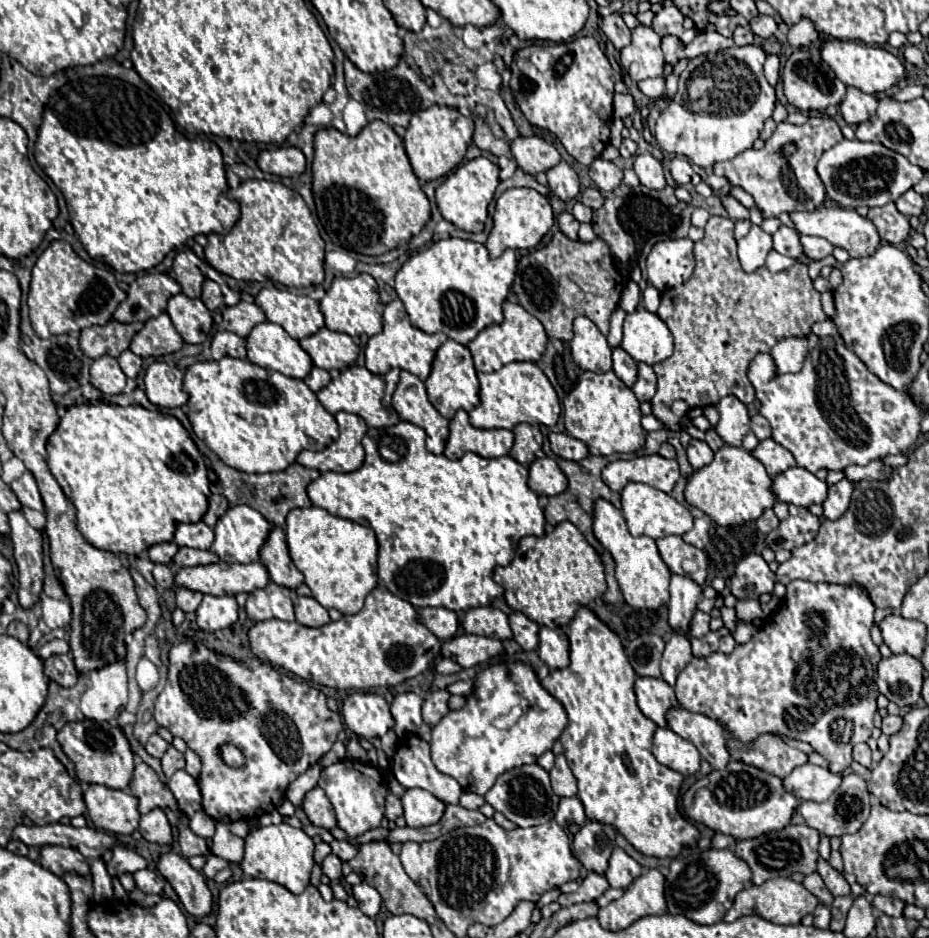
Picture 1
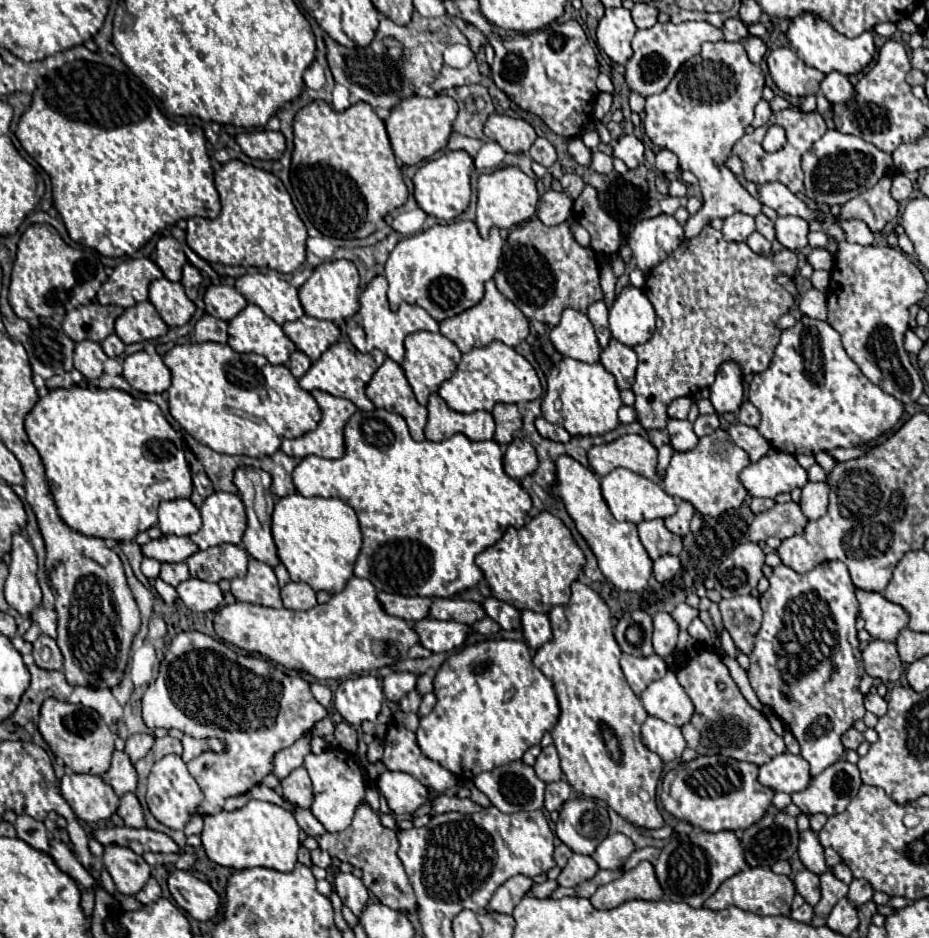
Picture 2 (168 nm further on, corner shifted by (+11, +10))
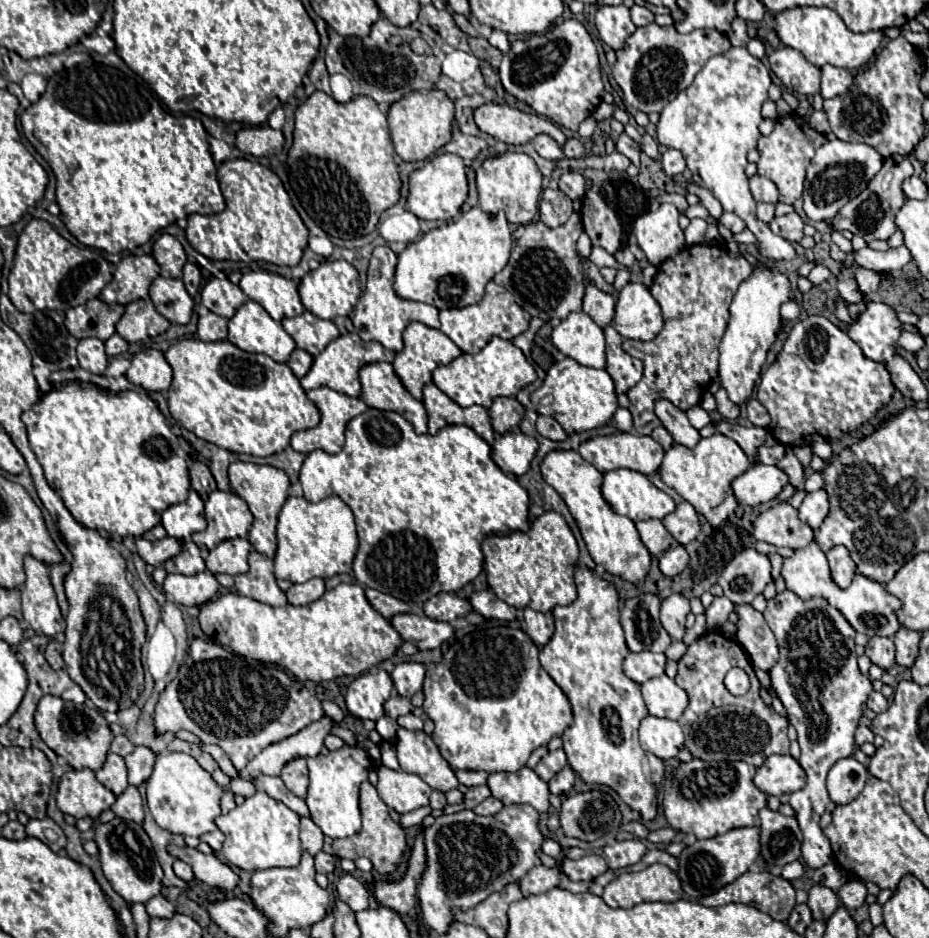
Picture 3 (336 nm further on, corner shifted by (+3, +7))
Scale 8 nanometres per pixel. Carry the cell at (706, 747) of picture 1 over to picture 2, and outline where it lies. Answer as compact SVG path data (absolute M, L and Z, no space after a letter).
M668 671L664 679L658 679L656 683L650 683L640 693L642 705L648 711L648 715L658 717L670 725L682 727L694 713L694 705L682 685L678 683L676 675Z

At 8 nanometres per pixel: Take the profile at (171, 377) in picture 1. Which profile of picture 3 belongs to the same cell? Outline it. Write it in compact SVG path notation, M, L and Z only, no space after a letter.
M148 348L132 358L126 378L148 392L166 392L172 384L172 368L160 350Z

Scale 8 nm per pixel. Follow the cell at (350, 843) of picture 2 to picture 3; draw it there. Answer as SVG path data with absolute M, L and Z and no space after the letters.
M364 782L364 786L360 786L360 812L362 812L362 828L360 832L356 832L350 838L342 838L342 840L334 840L332 842L332 854L338 858L348 858L348 860L356 860L360 856L366 856L372 864L374 870L378 874L394 874L402 862L404 850L406 850L406 834L400 828L400 824L396 824L390 816L388 816L388 808L382 802L382 798L378 796L376 788L370 782Z

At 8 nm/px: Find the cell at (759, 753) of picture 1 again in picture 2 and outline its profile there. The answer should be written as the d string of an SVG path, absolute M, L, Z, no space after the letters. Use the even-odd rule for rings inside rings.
M696 643L684 655L684 663L678 667L676 677L694 703L694 715L682 727L686 745L692 751L696 751L698 755L732 757L732 759L748 761L754 765L764 765L772 757L786 751L782 737L772 731L768 719L744 699L734 679L730 677L728 667L722 663L722 655L714 647L706 643ZM718 681L726 683L724 691L718 691L716 687Z

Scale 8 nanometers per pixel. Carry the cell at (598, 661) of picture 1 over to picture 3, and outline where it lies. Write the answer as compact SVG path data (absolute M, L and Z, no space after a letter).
M576 566L576 588L578 598L570 606L556 606L554 620L556 632L552 640L540 652L540 664L550 674L550 678L562 688L566 698L572 704L574 724L564 730L564 752L568 756L570 768L586 782L586 784L604 784L618 792L618 796L628 804L630 810L636 810L644 820L654 820L658 814L656 794L658 786L664 778L664 762L656 758L652 752L644 750L638 742L638 726L648 716L648 708L642 700L640 686L626 678L622 670L622 662L628 654L628 646L624 642L624 630L620 626L618 612L618 594L614 586L602 578L598 578L586 566Z

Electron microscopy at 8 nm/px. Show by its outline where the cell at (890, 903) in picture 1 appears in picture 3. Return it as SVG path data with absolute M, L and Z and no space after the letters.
M854 880L854 882L846 882L840 892L838 892L842 904L848 908L848 910L856 910L860 908L864 902L866 902L866 896L868 896L868 888L864 882L860 880Z

